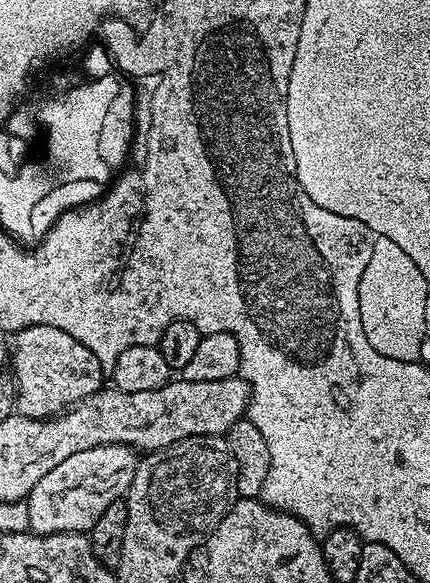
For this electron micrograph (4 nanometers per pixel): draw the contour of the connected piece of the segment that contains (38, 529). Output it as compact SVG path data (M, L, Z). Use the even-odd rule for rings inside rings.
M98 445L94 449L82 449L74 457L66 457L62 465L54 465L38 485L28 494L30 509L28 531L33 535L53 535L67 531L88 533L107 506L123 500L128 494L130 481L134 481L138 455L126 445Z

